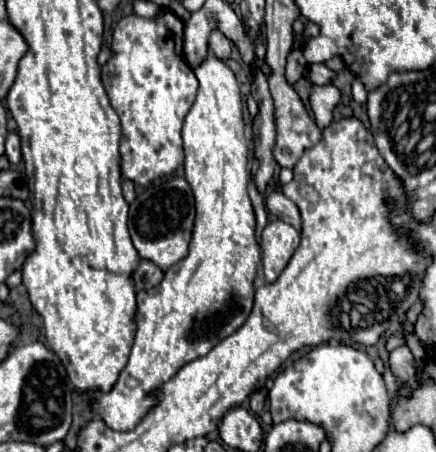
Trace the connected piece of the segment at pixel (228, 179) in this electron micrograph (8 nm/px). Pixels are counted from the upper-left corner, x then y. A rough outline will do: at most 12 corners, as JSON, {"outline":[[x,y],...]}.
{"outline":[[208,53],[182,139],[190,253],[138,291],[118,383],[134,429],[154,391],[248,319],[260,265],[244,103]]}

